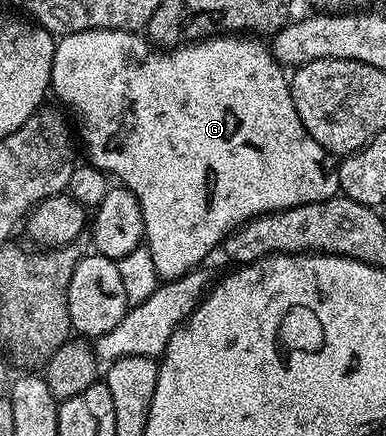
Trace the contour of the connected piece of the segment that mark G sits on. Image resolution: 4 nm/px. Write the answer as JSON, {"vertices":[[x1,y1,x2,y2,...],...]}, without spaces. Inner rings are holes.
{"vertices":[[88,29,82,33,66,33,54,44,51,67,52,96,57,96,63,104,69,105,68,112,73,112,77,116,77,121,81,124,81,137,85,140,86,151,89,152,88,164,94,165,97,169,104,169,106,174,114,178,117,176,121,180,118,182,139,199,139,207,145,220,144,244,149,246,158,278,182,277,184,273,198,268,204,262,201,260,216,245,218,248,233,230,252,217,273,213,277,209,319,203,338,196,339,186,334,162,330,154,325,152,325,148,315,143,311,135,307,135,307,127,303,127,299,111,295,111,295,103,289,90,290,78,283,66,273,58,272,48,261,41,264,40,254,39,249,35,218,35,162,51,160,48,151,47,150,42,137,31]]}

